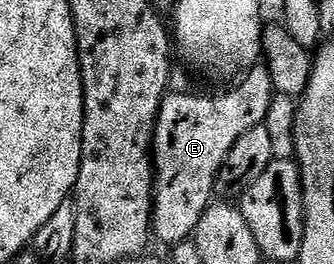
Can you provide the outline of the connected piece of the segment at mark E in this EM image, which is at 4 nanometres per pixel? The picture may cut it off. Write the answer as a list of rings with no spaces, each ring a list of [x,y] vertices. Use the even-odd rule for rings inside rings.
[[[265,67],[249,69],[238,82],[231,92],[222,92],[219,96],[189,96],[186,92],[174,91],[163,96],[154,122],[152,143],[155,174],[152,236],[155,241],[177,246],[193,237],[200,217],[212,203],[214,179],[228,150],[236,146],[240,134],[259,127],[269,114],[270,96],[275,95],[275,90]]]

